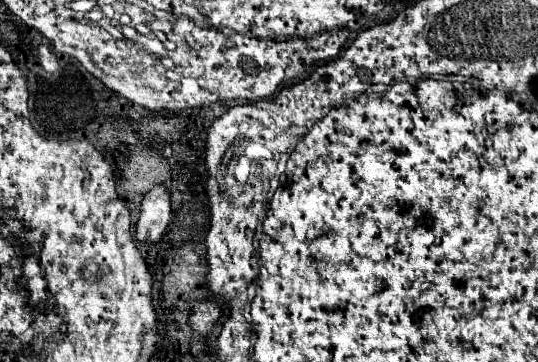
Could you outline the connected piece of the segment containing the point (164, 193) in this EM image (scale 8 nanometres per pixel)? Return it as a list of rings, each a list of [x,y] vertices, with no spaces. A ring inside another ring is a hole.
[[[155,185],[141,203],[137,221],[137,239],[143,243],[157,243],[171,223],[171,191],[163,185]]]

